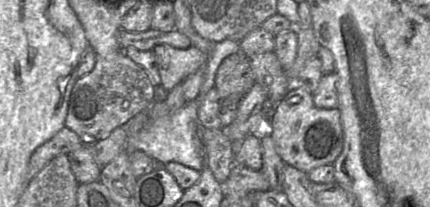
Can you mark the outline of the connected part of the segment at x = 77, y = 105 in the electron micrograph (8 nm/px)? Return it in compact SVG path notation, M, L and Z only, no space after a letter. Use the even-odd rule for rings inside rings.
M123 50L107 56L97 56L93 70L78 78L73 86L65 127L75 132L83 144L92 145L107 137L114 129L121 127L138 113L148 110L150 105L155 102L155 89L156 87L152 84L146 71L129 59Z

